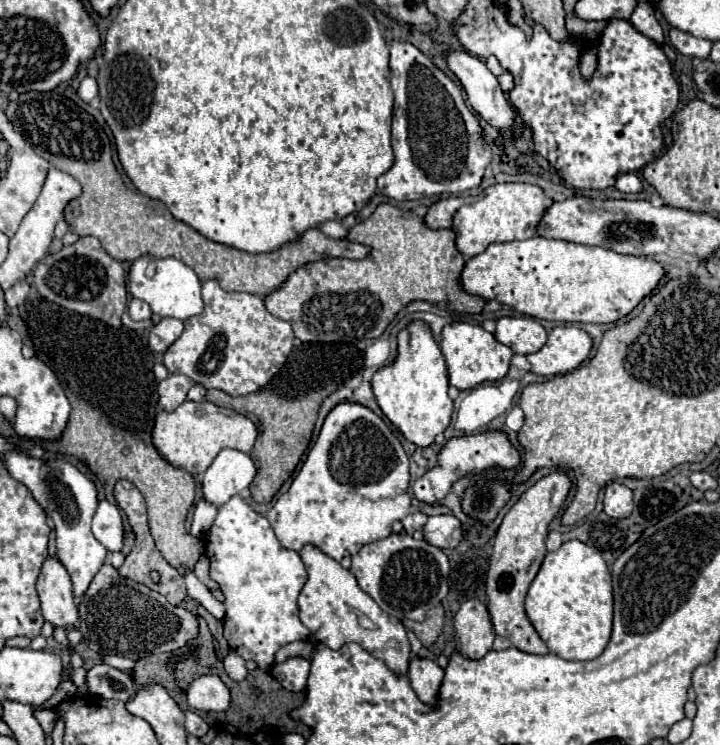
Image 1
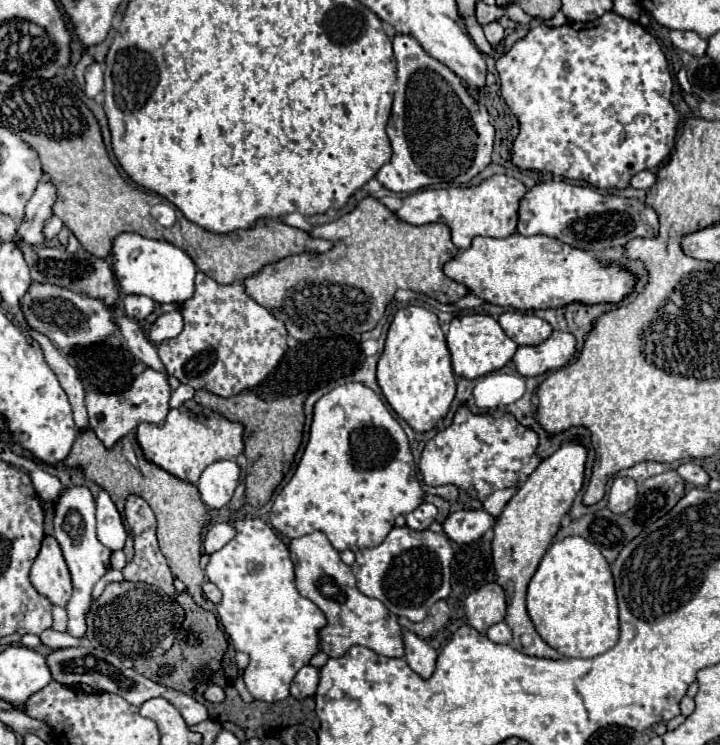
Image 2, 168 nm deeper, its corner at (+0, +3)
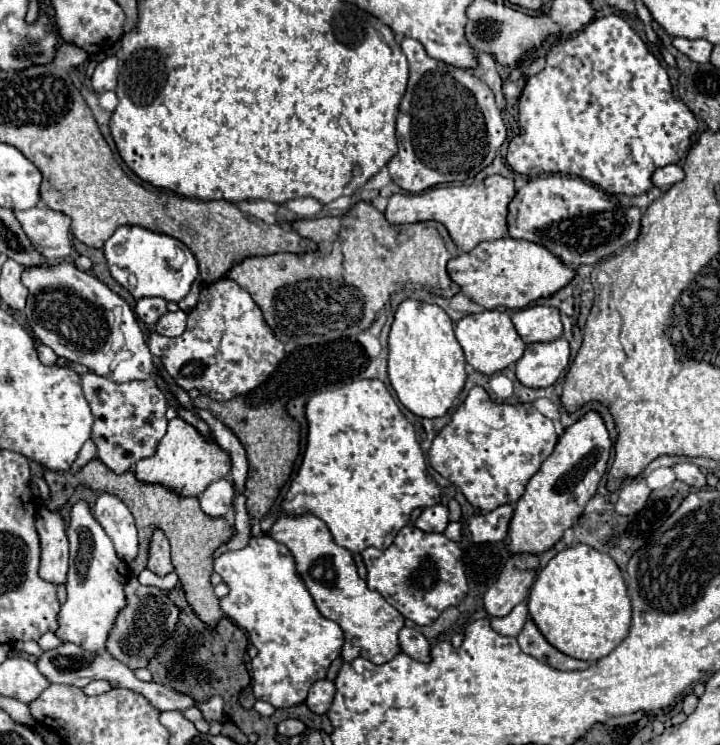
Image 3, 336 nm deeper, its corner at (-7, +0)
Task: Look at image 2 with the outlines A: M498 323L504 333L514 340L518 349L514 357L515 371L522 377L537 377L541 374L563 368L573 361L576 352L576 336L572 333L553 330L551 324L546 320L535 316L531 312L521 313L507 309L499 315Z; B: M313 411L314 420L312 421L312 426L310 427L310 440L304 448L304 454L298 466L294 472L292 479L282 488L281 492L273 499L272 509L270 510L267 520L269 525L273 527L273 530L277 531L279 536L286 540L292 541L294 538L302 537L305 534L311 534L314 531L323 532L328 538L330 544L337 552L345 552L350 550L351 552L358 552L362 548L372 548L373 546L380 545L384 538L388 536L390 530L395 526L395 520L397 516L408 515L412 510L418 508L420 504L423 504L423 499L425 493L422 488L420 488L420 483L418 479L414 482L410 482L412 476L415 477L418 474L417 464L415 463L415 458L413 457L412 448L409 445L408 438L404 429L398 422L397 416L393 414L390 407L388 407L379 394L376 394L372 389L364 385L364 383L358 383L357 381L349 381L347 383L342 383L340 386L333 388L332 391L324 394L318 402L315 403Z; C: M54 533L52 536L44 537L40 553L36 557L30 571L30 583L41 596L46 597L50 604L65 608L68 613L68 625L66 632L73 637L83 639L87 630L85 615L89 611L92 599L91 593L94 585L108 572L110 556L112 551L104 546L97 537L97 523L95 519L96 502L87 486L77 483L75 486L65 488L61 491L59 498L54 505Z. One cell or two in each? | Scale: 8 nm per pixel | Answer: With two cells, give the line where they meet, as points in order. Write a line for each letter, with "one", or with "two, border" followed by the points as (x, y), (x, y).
A: two, border (553, 330), (540, 343), (520, 345), (518, 347)
B: one
C: two, border (53, 535), (61, 550), (72, 585), (71, 595), (65, 607)

